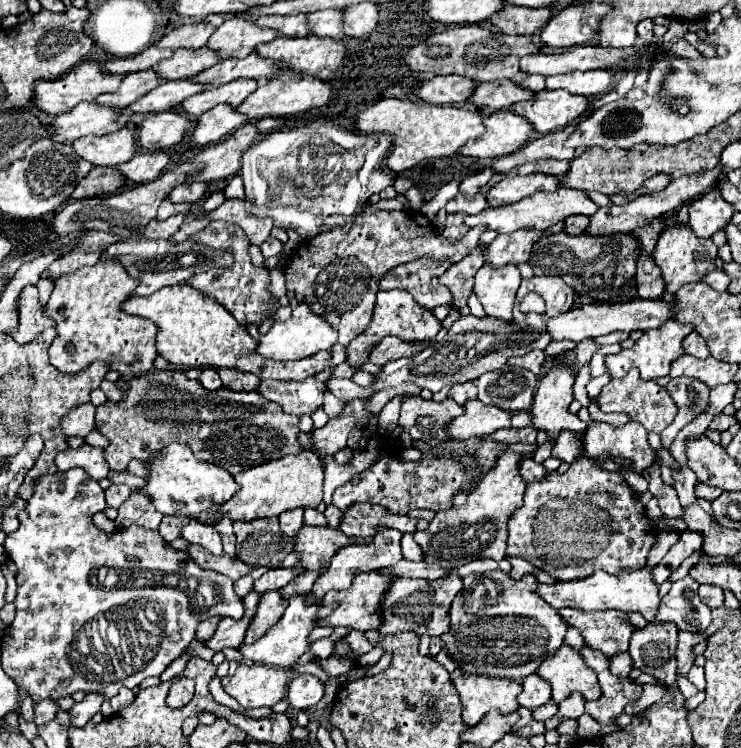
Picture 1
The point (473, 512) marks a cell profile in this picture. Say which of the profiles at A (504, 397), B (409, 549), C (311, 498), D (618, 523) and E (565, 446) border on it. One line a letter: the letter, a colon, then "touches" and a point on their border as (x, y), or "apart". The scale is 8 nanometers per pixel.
A: apart
B: touches (418, 545)
C: apart
D: touches (509, 520)
E: apart

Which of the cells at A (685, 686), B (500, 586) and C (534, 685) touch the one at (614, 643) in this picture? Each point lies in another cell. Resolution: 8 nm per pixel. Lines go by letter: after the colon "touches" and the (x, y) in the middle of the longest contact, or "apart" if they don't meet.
A: apart
B: touches (561, 618)
C: apart

